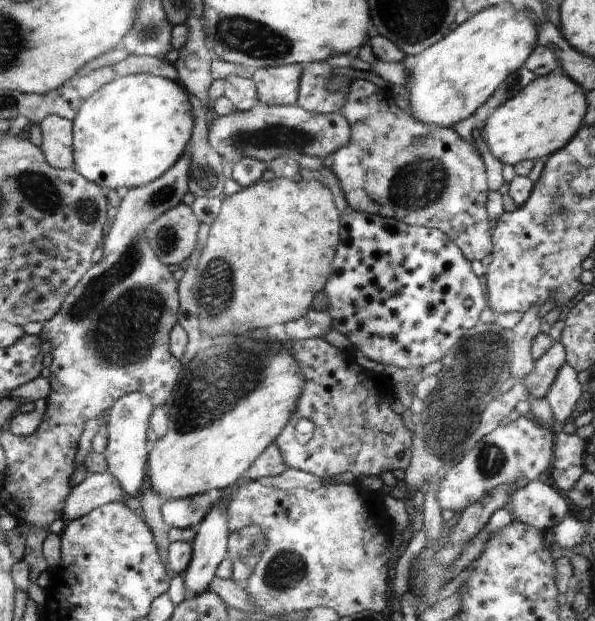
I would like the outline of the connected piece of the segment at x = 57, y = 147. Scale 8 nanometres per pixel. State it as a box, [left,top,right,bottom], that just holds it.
[40,114,75,168]

